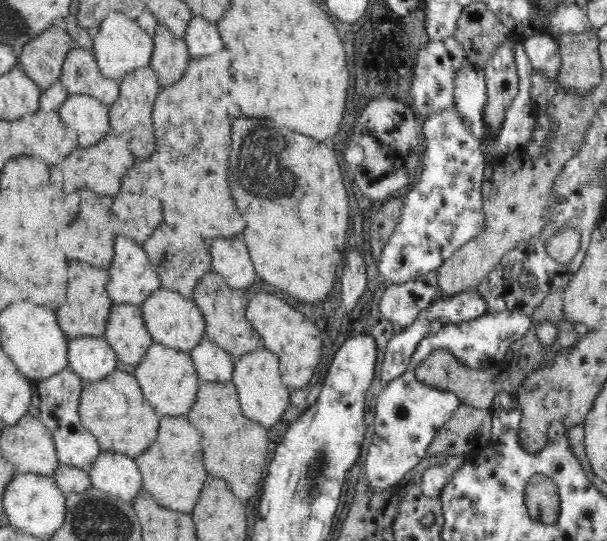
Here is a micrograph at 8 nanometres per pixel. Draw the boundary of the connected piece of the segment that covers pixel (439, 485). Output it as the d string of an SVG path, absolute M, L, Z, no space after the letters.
M448 455L445 463L426 466L422 478L420 479L420 486L423 493L427 497L440 497L443 487L447 485L447 481L451 479L451 475L465 463L466 457L461 455Z

